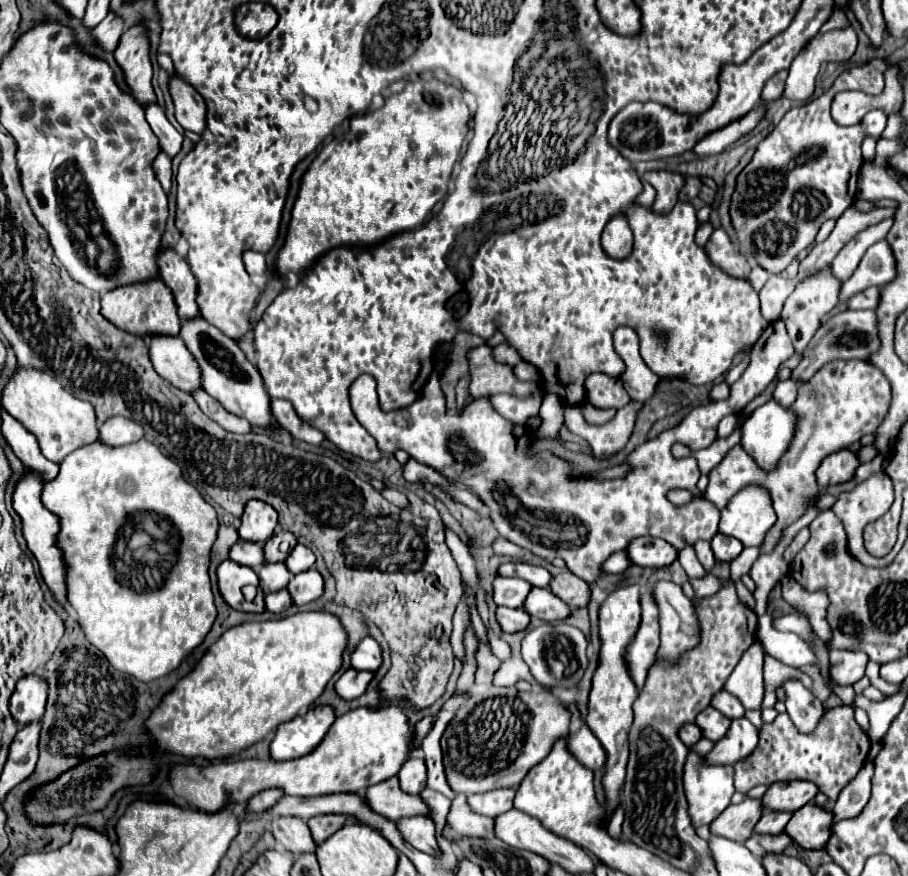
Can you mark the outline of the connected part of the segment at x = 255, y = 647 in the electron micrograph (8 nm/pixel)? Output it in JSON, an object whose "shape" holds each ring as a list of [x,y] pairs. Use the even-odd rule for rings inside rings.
{"shape":[[[306,611],[306,613],[296,613],[284,619],[274,619],[274,621],[248,621],[236,627],[230,627],[208,651],[206,655],[198,661],[198,665],[194,667],[192,673],[188,673],[186,677],[182,677],[176,687],[168,693],[168,697],[162,699],[162,705],[158,705],[158,709],[154,709],[154,713],[148,719],[148,729],[158,745],[160,751],[168,751],[174,755],[184,755],[186,759],[194,759],[194,757],[206,757],[206,759],[216,759],[216,757],[226,757],[226,755],[234,755],[246,747],[250,747],[256,741],[262,741],[270,731],[274,731],[280,723],[290,721],[292,717],[296,717],[298,713],[306,711],[312,707],[312,703],[322,695],[326,683],[334,677],[334,673],[340,669],[342,665],[342,655],[348,647],[348,635],[346,629],[342,627],[340,619],[328,611]]]}

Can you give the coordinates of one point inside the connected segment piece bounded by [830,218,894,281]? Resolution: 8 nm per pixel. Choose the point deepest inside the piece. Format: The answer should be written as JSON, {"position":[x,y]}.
{"position":[847,260]}

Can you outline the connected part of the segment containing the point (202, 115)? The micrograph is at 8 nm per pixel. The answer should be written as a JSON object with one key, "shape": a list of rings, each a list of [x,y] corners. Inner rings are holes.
{"shape":[[[180,77],[170,79],[170,91],[176,105],[176,119],[186,131],[202,133],[206,127],[206,101],[192,85],[186,85]]]}

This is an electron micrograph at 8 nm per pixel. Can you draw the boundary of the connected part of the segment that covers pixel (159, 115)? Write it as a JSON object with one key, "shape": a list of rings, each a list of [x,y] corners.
{"shape":[[[150,105],[148,109],[148,119],[150,119],[150,127],[156,133],[156,137],[160,139],[160,149],[174,159],[182,147],[182,135],[170,125],[170,121],[166,119],[164,111],[160,105]]]}

